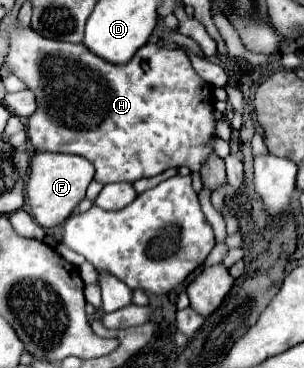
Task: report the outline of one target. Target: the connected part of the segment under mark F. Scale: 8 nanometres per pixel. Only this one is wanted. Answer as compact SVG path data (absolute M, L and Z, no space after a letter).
M35 153L31 159L27 199L37 223L41 227L55 227L63 223L85 199L85 189L93 181L93 173L95 169L85 157L61 153Z

